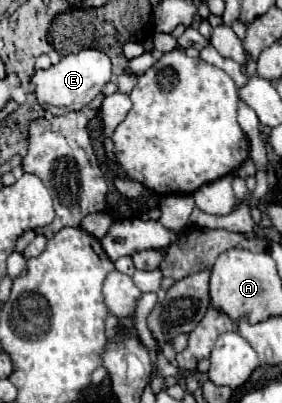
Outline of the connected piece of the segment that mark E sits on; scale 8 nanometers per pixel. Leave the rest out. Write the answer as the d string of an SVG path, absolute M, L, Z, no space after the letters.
M82 50L78 54L70 54L62 58L48 70L38 70L32 76L32 84L36 84L36 98L42 108L68 108L68 106L86 106L90 104L102 88L112 80L112 62L102 50Z

